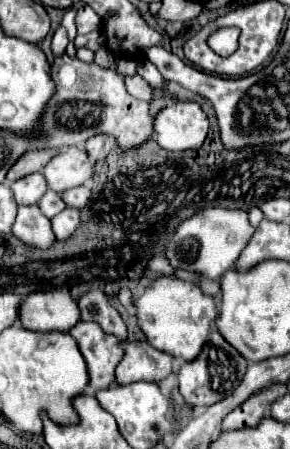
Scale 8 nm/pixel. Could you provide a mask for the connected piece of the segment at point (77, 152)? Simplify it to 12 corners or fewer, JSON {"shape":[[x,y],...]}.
{"shape":[[69,147],[47,163],[51,191],[83,185],[93,165],[83,149]]}

